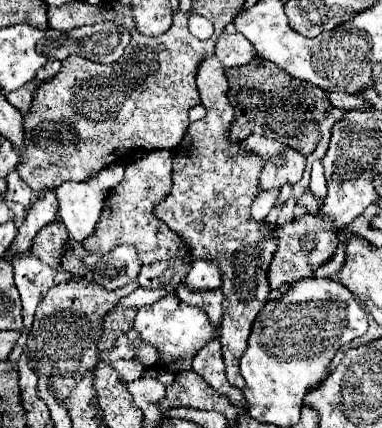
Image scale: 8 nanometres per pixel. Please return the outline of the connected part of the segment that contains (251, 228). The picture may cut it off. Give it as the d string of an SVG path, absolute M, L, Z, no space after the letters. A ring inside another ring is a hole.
M205 56L197 68L195 84L201 96L201 104L207 114L203 120L189 124L183 142L175 148L175 170L173 170L173 188L167 200L155 208L155 216L163 220L171 230L175 230L189 246L193 258L215 258L223 266L223 320L221 320L221 350L225 360L227 382L235 388L243 388L243 376L239 374L239 358L247 348L247 334L251 332L251 322L265 306L265 300L271 292L267 286L267 266L271 264L271 254L275 252L275 228L263 228L263 222L253 222L249 218L249 208L259 194L259 170L261 162L255 154L243 154L239 144L229 142L229 128L233 120L233 106L227 100L227 78L217 56Z

